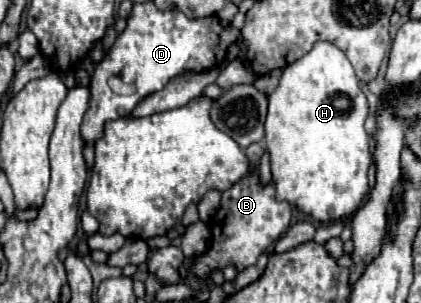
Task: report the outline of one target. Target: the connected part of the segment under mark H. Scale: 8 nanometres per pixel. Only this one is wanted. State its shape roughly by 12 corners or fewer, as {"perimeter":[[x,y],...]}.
{"perimeter":[[314,43],[268,101],[276,199],[316,221],[360,207],[368,99]]}

